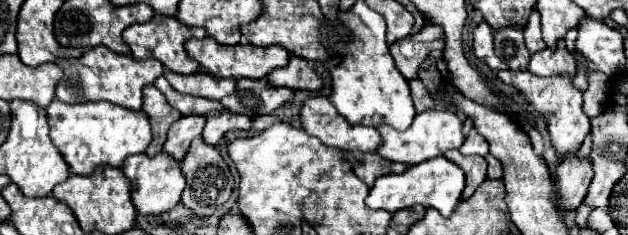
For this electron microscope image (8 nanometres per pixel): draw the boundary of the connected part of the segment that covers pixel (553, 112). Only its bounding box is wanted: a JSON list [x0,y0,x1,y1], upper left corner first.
[497,71,591,157]

